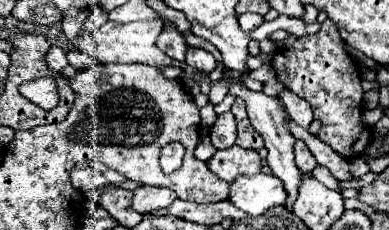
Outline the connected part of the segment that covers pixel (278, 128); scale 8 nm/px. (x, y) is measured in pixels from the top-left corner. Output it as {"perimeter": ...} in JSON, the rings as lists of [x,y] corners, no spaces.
{"perimeter":[[[233,82],[231,84],[231,92],[233,96],[239,96],[245,100],[247,104],[247,114],[249,114],[249,120],[251,124],[255,126],[255,130],[263,136],[265,140],[265,148],[269,150],[269,156],[267,156],[267,164],[271,168],[271,172],[283,182],[285,186],[285,192],[287,192],[287,202],[285,202],[285,208],[291,212],[293,210],[293,204],[297,200],[297,188],[301,186],[301,172],[293,160],[293,146],[295,146],[295,138],[289,134],[287,130],[287,122],[285,122],[285,106],[279,98],[267,98],[263,92],[251,92],[247,90],[245,86],[241,86],[239,82]]]}

